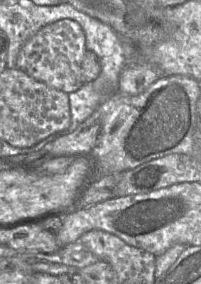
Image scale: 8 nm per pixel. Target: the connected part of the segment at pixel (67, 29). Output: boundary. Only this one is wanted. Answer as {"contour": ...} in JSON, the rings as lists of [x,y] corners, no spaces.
{"contour":[[[61,19],[41,28],[22,46],[16,67],[30,77],[69,94],[84,85],[81,65],[86,51],[86,36],[80,24],[72,19]]]}

